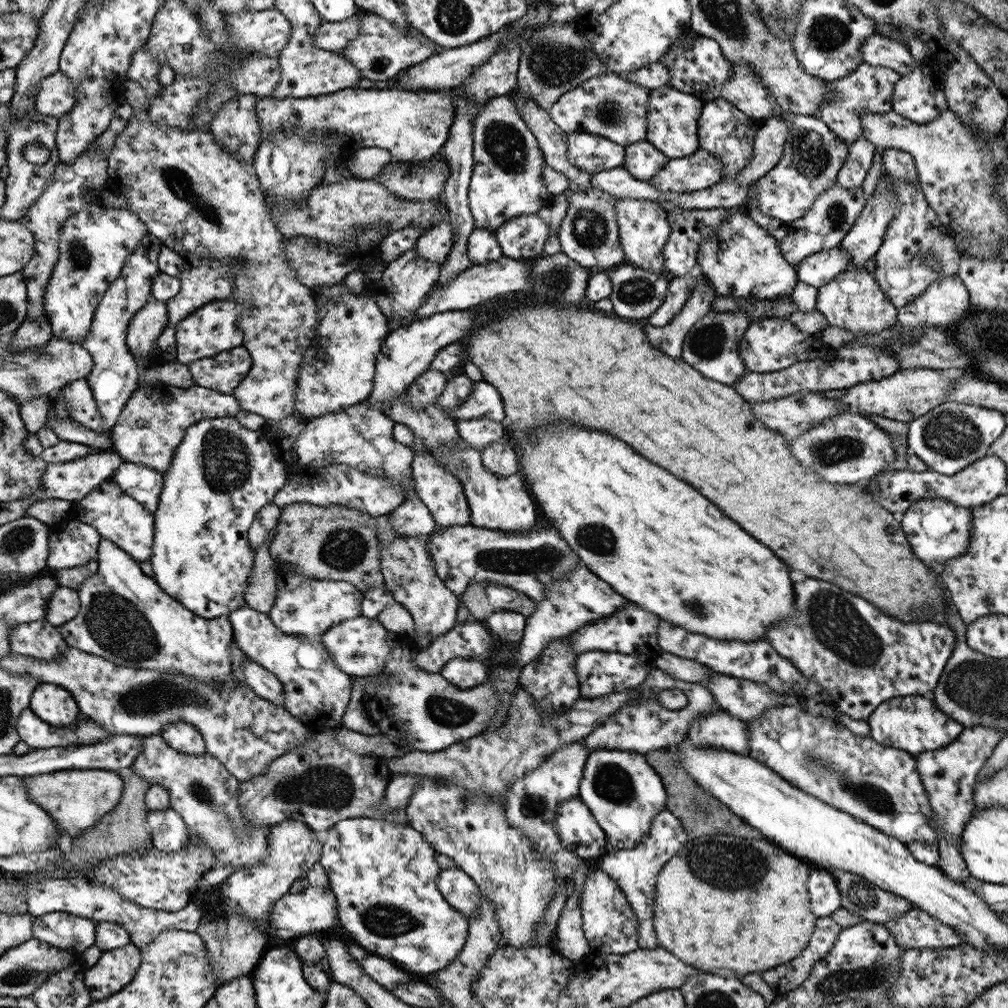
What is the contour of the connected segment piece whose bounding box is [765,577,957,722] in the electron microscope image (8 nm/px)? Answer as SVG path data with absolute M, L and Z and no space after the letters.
M806 578L804 582L796 582L793 584L794 596L793 596L793 613L787 619L780 619L773 627L770 627L765 632L765 641L772 645L772 648L784 658L792 661L792 664L808 679L816 684L819 684L829 694L829 697L833 699L834 704L838 708L840 713L848 714L853 720L868 721L868 718L872 716L885 700L912 695L924 695L929 696L929 692L934 690L946 663L949 661L950 655L954 650L957 643L956 631L952 629L946 622L924 622L924 624L910 624L908 622L898 622L898 620L892 620L888 616L882 616L882 612L878 608L874 608L870 602L866 602L864 598L858 598L834 584L828 584L828 582L822 582L822 580L814 580L814 578Z

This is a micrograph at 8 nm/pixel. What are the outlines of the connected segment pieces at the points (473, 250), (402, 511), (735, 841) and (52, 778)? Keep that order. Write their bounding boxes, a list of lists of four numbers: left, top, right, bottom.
[[466,228,503,266],[389,495,438,537],[653,834,816,979],[24,770,124,838]]

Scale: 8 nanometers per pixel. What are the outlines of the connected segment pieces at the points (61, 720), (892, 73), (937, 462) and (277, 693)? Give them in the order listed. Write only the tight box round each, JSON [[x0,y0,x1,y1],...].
[[30,682,80,728],[815,62,901,145],[907,401,1006,476],[243,661,284,708]]

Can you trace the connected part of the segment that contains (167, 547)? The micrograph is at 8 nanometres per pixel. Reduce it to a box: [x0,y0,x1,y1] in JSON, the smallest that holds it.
[150,417,288,619]

